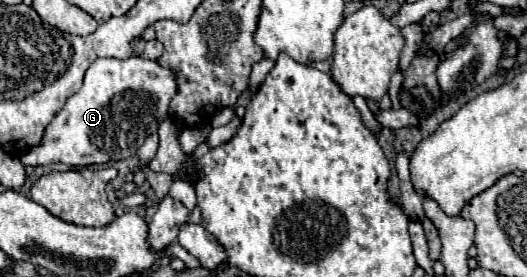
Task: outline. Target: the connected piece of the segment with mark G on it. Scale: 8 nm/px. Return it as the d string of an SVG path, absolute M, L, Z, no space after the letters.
M137 55L131 59L97 59L85 73L83 87L69 97L65 107L55 115L55 119L45 129L43 141L29 151L21 155L21 163L25 167L37 167L37 165L51 165L51 163L67 163L73 167L81 165L93 165L93 163L107 163L111 159L121 161L129 159L137 153L137 149L147 139L149 133L155 133L159 127L159 121L163 117L169 117L169 101L177 93L175 77L169 69L163 69L157 61L145 61Z

